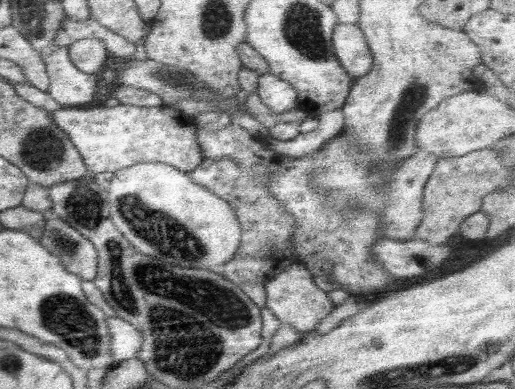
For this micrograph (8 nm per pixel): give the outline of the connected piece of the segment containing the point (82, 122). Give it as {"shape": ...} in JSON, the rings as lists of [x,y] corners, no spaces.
{"shape":[[[118,106],[78,108],[64,107],[50,112],[50,118],[68,135],[81,153],[89,174],[117,172],[137,162],[159,162],[182,172],[192,172],[201,165],[203,152],[196,140],[193,118],[170,107]]]}

